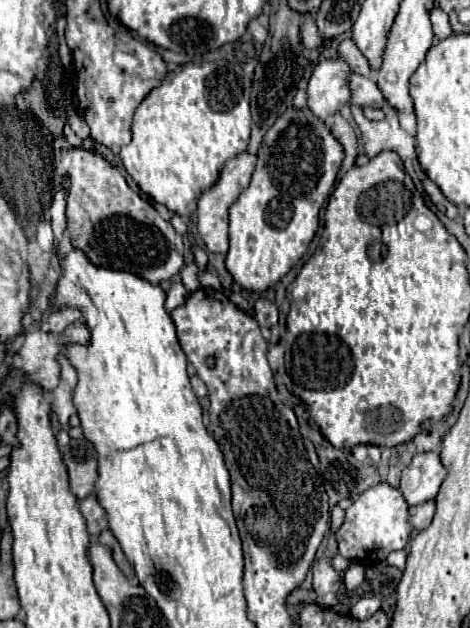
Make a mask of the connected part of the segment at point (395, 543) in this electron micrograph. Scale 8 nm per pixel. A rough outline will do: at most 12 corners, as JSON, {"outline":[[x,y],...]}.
{"outline":[[381,482],[345,510],[339,554],[385,560],[411,536],[407,502]]}

